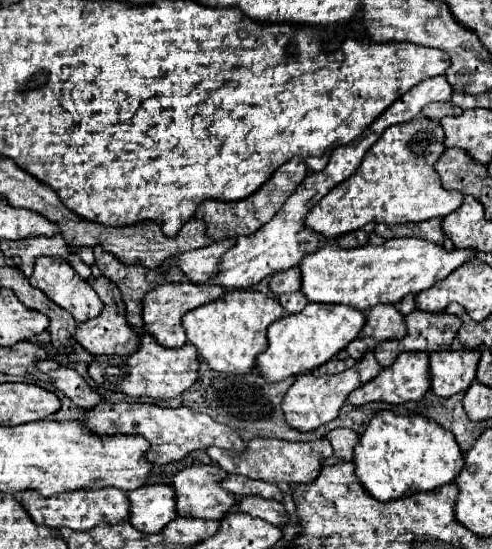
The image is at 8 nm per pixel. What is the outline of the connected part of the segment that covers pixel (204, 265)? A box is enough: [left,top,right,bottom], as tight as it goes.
[173,240,233,284]

